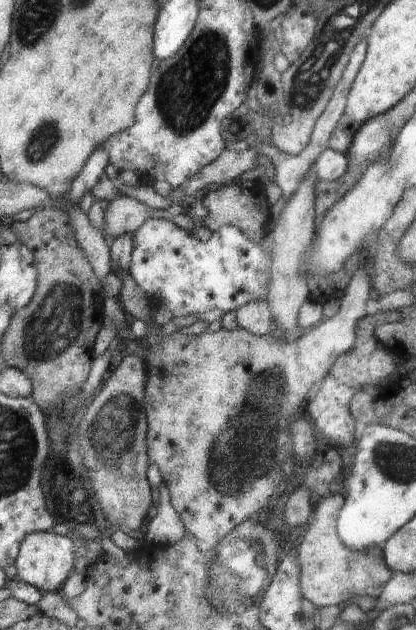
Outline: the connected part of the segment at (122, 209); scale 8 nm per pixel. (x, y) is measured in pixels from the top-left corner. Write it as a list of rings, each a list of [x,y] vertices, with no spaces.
[[[121,195],[109,202],[105,210],[105,234],[109,239],[125,236],[125,234],[133,236],[137,228],[154,215],[156,215],[155,211],[147,208],[145,204]]]

